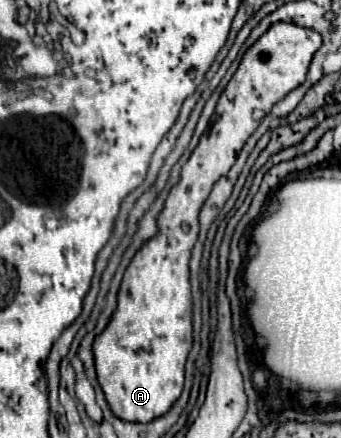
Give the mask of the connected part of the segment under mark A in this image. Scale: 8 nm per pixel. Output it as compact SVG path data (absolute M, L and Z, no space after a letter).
M275 22L269 26L269 30L245 52L241 58L241 64L233 78L229 80L227 88L223 90L215 116L219 116L211 128L201 136L197 148L193 150L189 162L181 168L181 180L171 188L163 210L157 216L157 234L149 238L133 256L127 274L123 276L119 294L117 294L117 308L113 312L113 318L109 320L107 328L95 338L93 342L93 356L95 356L95 368L97 368L97 380L103 382L103 394L109 402L109 408L113 414L127 422L149 422L161 414L165 414L171 404L181 396L183 390L183 368L187 352L191 350L193 338L191 338L191 284L189 284L189 258L191 248L199 234L199 210L203 202L207 200L213 184L229 172L229 168L235 164L237 154L241 152L247 138L255 132L259 126L259 120L253 118L253 110L263 110L263 114L269 114L273 104L277 104L285 94L295 90L299 84L303 84L309 62L313 54L321 46L321 36L311 30L303 28L293 22Z

